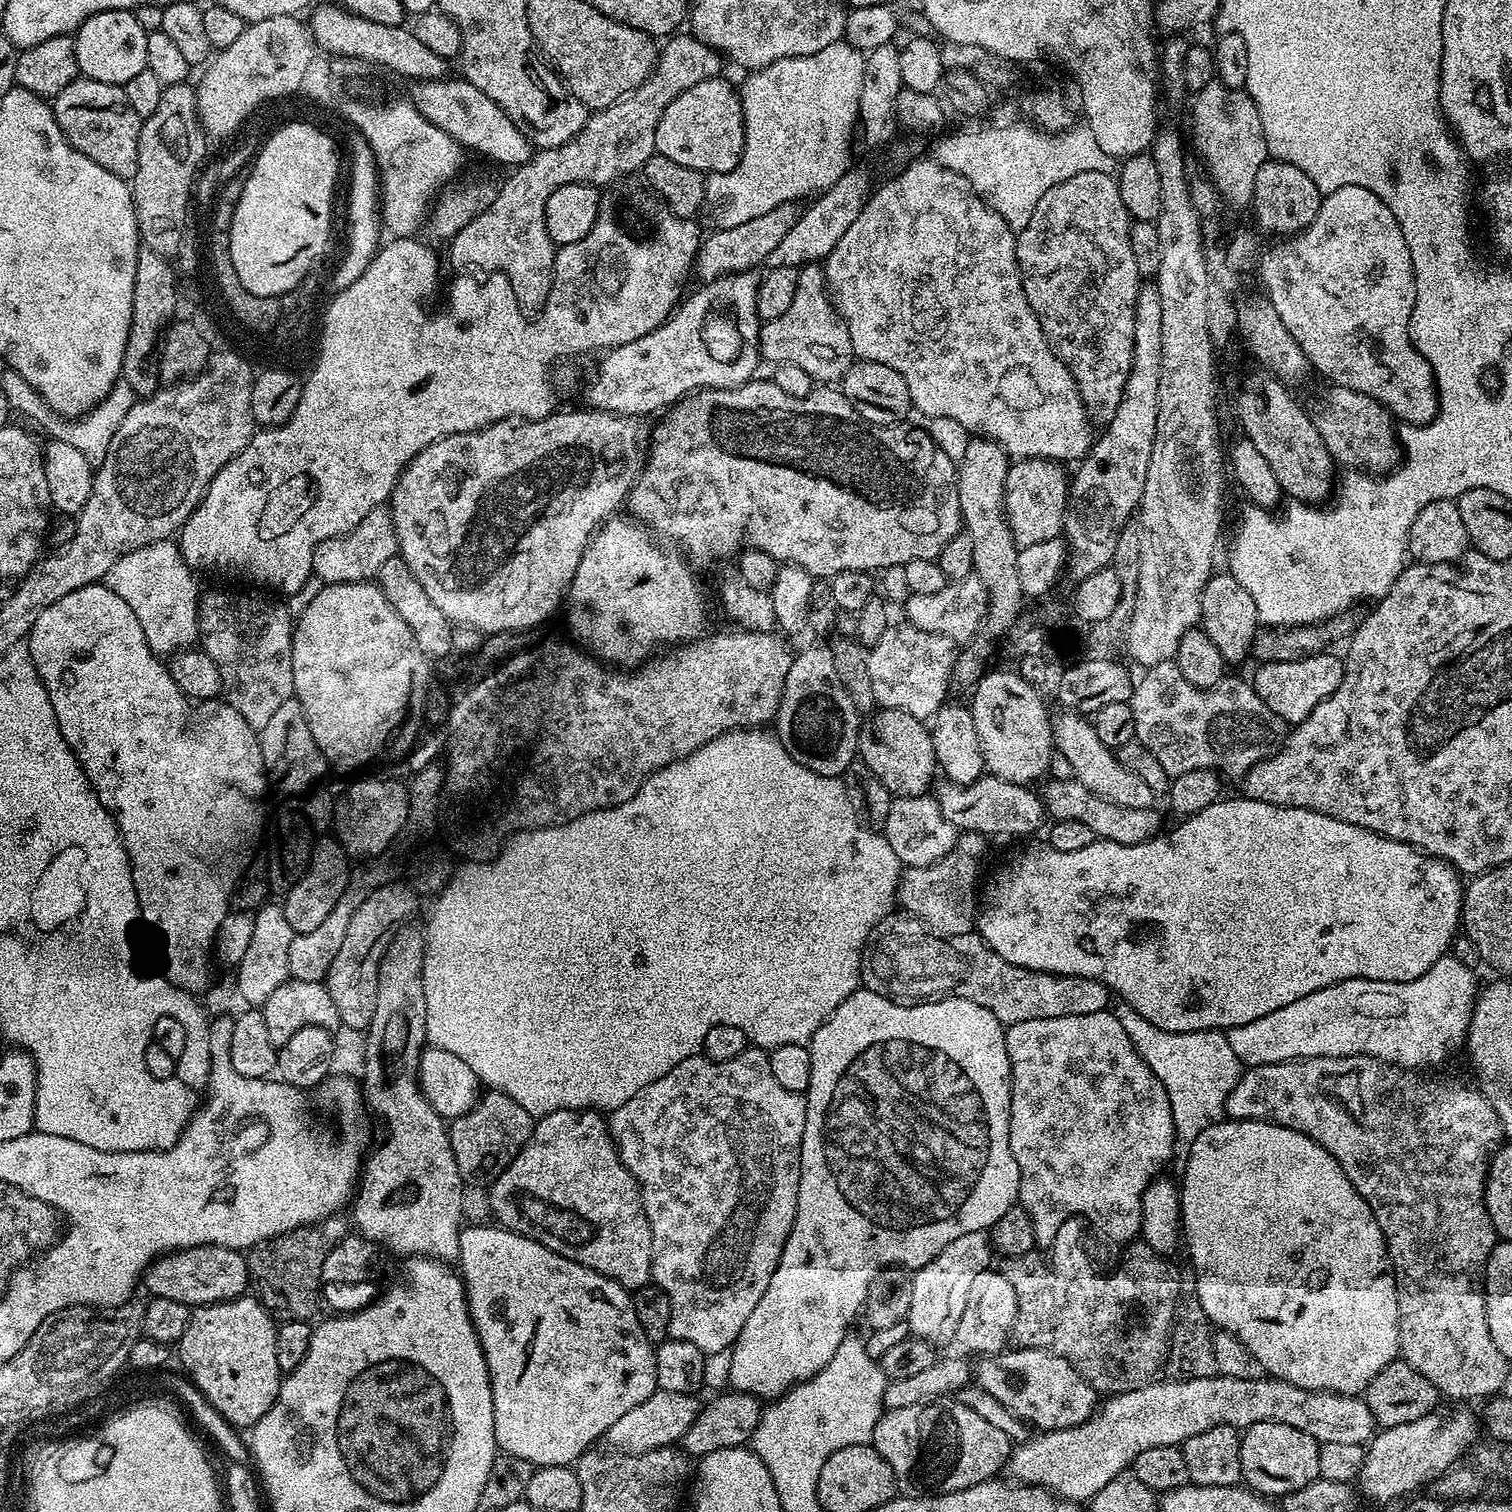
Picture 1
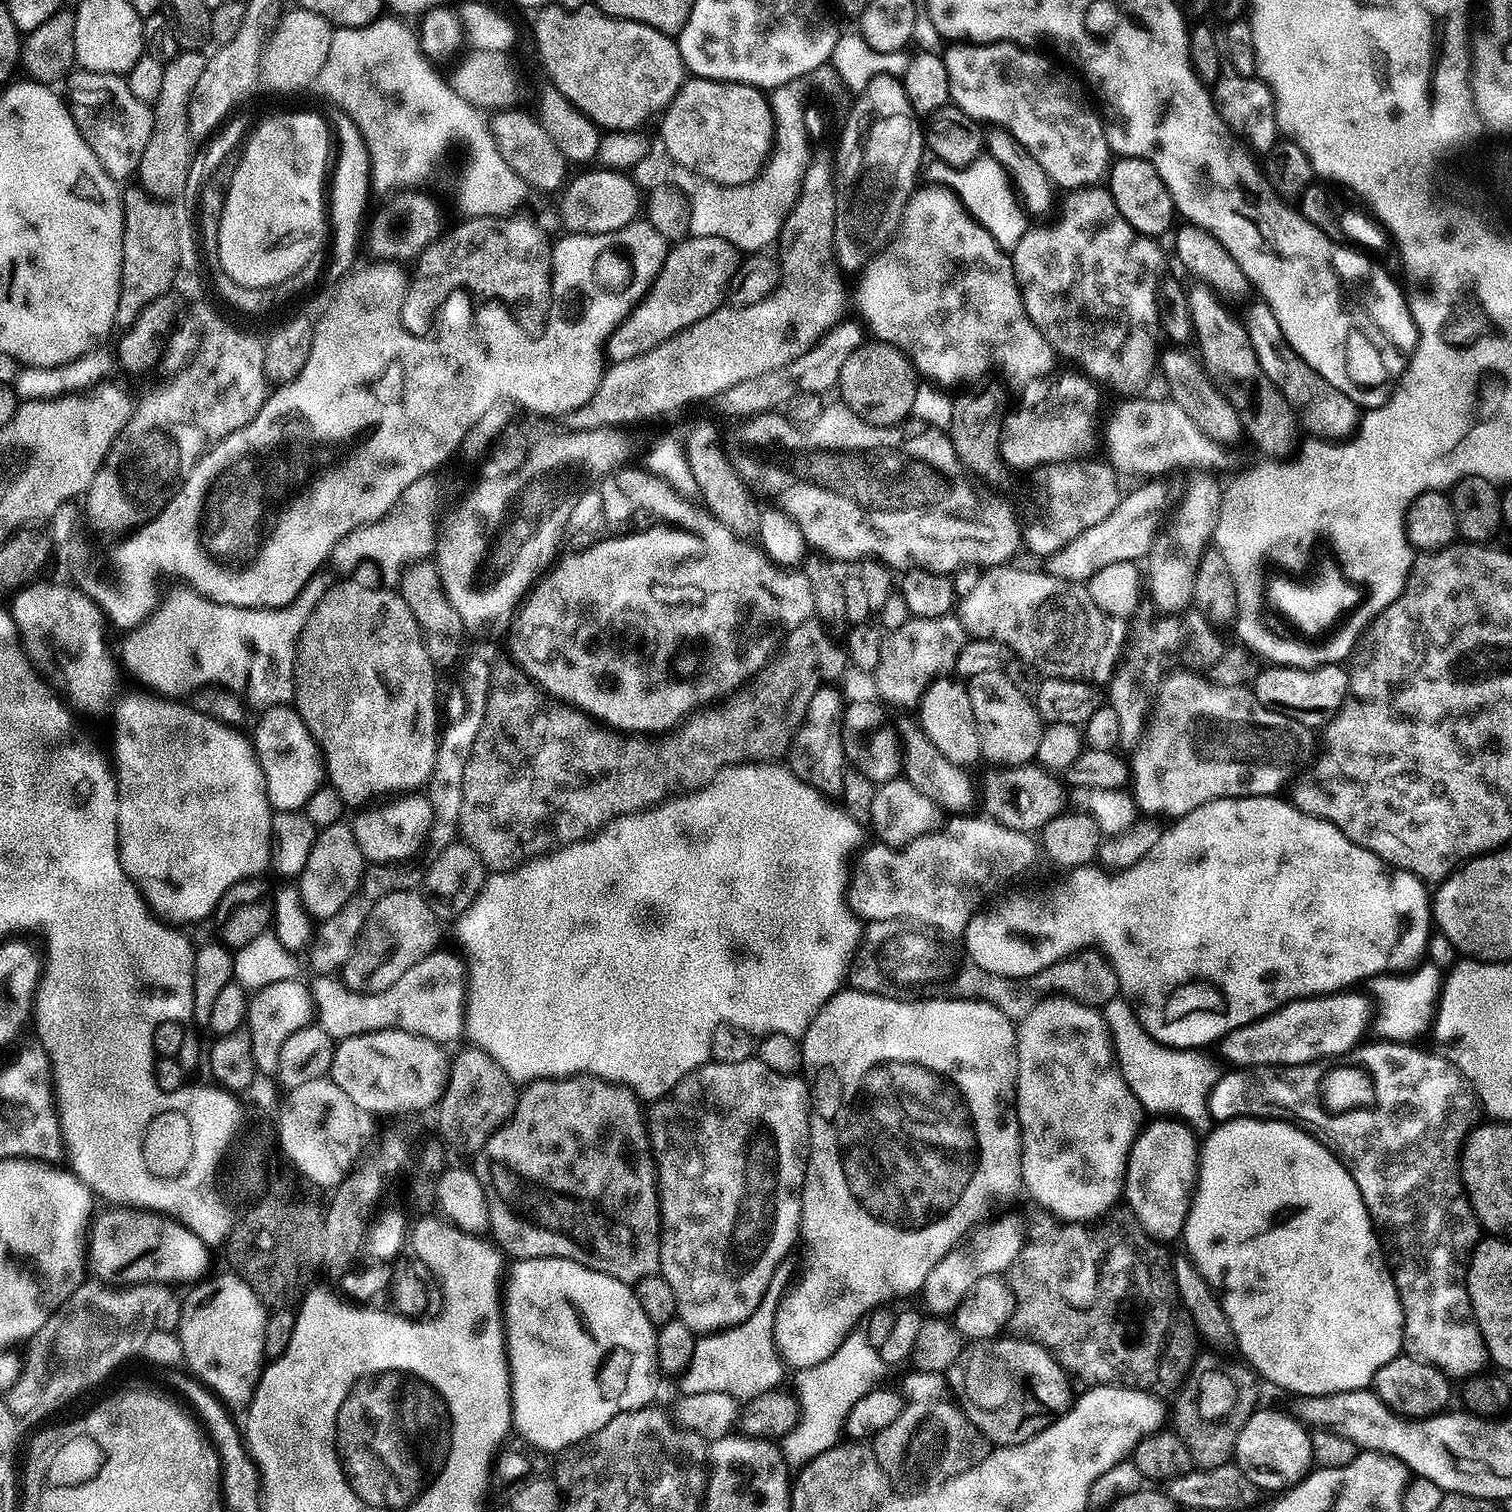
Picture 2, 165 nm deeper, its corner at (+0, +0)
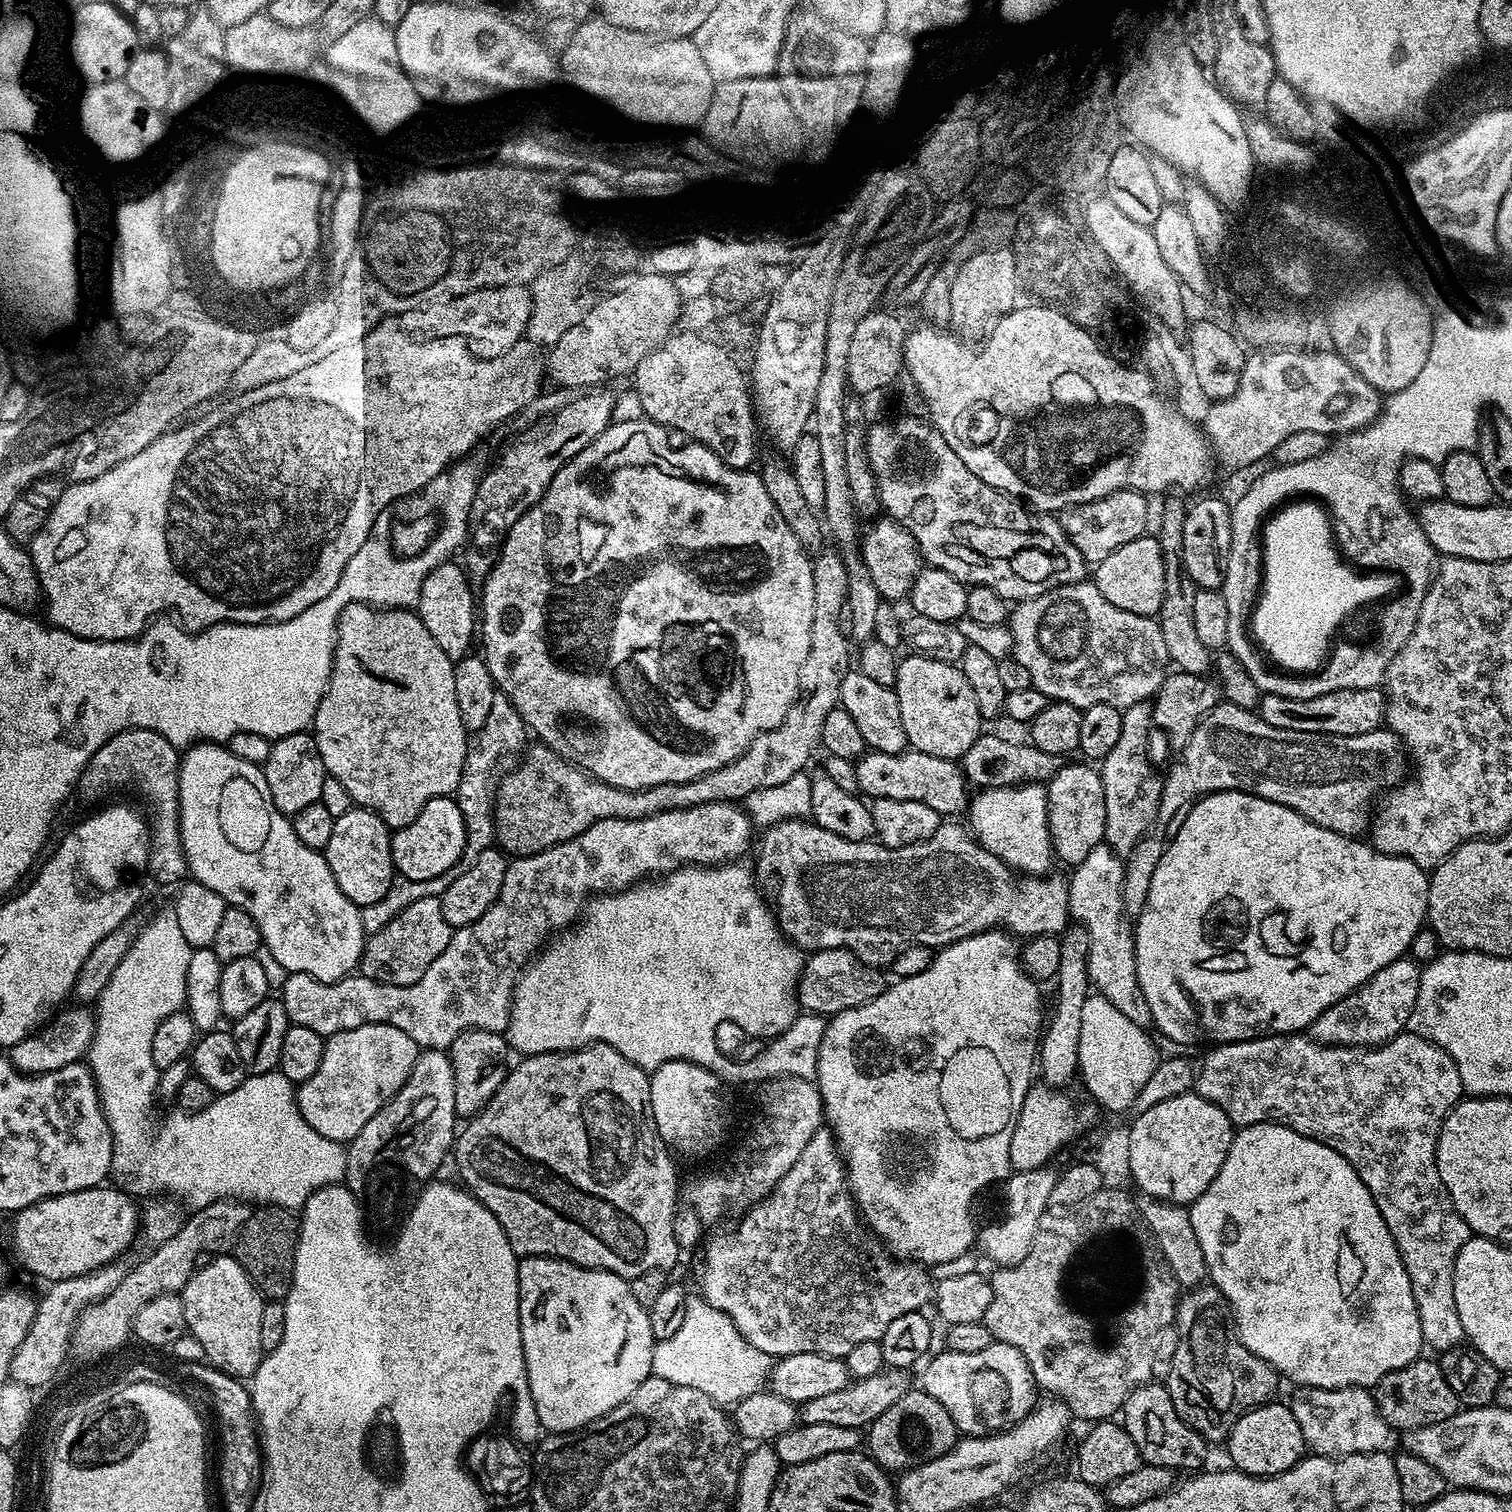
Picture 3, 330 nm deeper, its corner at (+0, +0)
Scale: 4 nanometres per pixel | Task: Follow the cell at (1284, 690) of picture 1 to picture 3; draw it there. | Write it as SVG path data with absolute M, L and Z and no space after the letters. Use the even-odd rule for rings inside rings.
M1379 687L1362 690L1338 690L1337 693L1322 694L1321 697L1308 698L1302 701L1295 698L1279 697L1277 694L1264 694L1259 697L1258 714L1270 726L1278 726L1278 730L1302 730L1318 734L1334 734L1335 736L1353 736L1375 732L1384 724L1384 705L1386 697Z

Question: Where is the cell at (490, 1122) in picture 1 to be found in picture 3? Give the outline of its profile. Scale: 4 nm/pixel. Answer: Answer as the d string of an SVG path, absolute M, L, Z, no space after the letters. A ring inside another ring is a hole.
M469 1028L467 1032L454 1038L452 1047L447 1049L447 1059L452 1062L454 1074L454 1106L460 1118L471 1118L488 1105L496 1091L502 1086L506 1075L504 1063L510 1057L508 1041L499 1032Z

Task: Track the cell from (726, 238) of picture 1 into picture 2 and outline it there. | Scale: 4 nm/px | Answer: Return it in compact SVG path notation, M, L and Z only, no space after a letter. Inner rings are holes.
M689 235L688 239L671 245L666 262L649 286L648 293L633 306L632 313L606 341L607 359L609 356L612 364L621 364L638 358L721 307L726 300L730 278L741 259L741 253L734 245L722 238Z

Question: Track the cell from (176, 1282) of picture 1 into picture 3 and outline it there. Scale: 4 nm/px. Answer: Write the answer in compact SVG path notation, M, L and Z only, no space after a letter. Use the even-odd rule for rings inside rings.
M108 1187L87 1188L81 1192L61 1196L47 1196L45 1200L15 1213L11 1217L12 1252L16 1255L17 1262L26 1271L41 1276L44 1282L55 1282L85 1276L88 1272L105 1268L117 1261L137 1237L138 1204L136 1208L135 1202L131 1200L133 1197L127 1191L119 1192L116 1188Z

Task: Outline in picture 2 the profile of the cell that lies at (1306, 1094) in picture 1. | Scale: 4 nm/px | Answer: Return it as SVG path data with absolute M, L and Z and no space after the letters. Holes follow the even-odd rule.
M1381 1039L1380 1044L1363 1043L1348 1053L1347 1056L1330 1060L1316 1060L1312 1064L1291 1064L1281 1068L1238 1068L1228 1070L1228 1073L1217 1079L1216 1085L1208 1095L1208 1114L1213 1121L1237 1120L1239 1116L1253 1116L1255 1120L1287 1120L1289 1124L1309 1132L1314 1139L1326 1146L1346 1166L1350 1178L1358 1186L1362 1194L1362 1202L1366 1202L1366 1210L1370 1214L1372 1224L1382 1241L1382 1247L1386 1253L1389 1268L1392 1269L1392 1277L1398 1290L1398 1298L1402 1302L1402 1314L1404 1315L1404 1347L1403 1355L1414 1358L1418 1362L1426 1362L1438 1370L1442 1370L1449 1378L1467 1378L1485 1371L1484 1364L1489 1363L1488 1347L1476 1325L1474 1310L1468 1293L1468 1262L1472 1258L1472 1252L1482 1239L1480 1220L1472 1204L1468 1201L1468 1194L1464 1191L1464 1184L1460 1181L1460 1150L1465 1140L1477 1127L1482 1116L1479 1100L1476 1099L1476 1091L1472 1084L1460 1071L1440 1055L1439 1051L1423 1052L1416 1048L1412 1042L1397 1042Z

